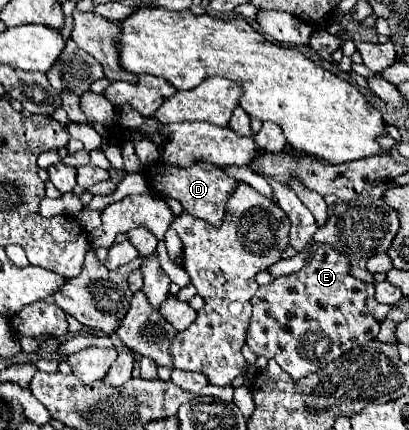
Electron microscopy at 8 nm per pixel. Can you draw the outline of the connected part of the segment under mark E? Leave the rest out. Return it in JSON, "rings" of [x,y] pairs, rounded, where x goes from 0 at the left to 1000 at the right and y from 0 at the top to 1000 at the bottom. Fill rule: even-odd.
{"rings":[[[785,565],[765,567],[760,588],[731,633],[628,674],[599,791],[628,828],[672,837],[716,884],[795,856],[839,819],[917,791],[927,772],[927,749],[892,726],[892,656],[853,642],[848,595]]]}

